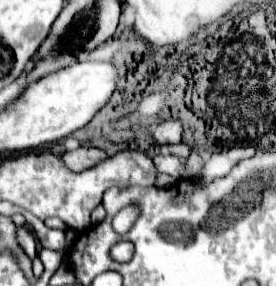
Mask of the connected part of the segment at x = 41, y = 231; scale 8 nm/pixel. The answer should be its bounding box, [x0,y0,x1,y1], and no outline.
[23,212,65,250]

